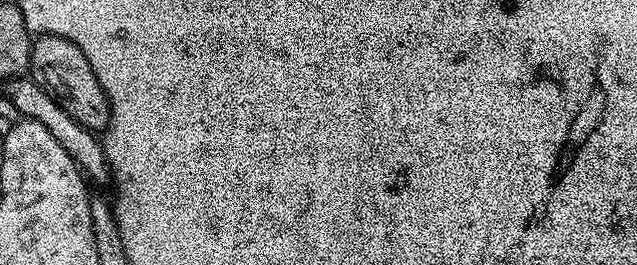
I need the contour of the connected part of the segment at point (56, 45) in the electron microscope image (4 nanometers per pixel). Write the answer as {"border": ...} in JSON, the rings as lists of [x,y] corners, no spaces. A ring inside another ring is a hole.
{"border":[[[43,34],[29,48],[29,76],[36,84],[60,101],[67,113],[78,124],[92,130],[106,129],[111,121],[111,110],[107,106],[107,96],[101,90],[101,82],[97,82],[97,74],[89,66],[89,62],[81,50],[73,42],[60,36]]]}

